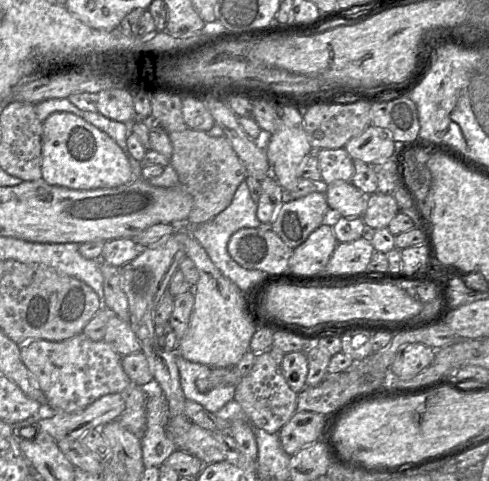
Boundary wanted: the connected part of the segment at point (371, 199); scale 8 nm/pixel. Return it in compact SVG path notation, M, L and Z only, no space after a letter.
M377 191L367 195L367 209L362 215L362 220L367 230L373 232L386 228L397 213L397 203L392 194Z

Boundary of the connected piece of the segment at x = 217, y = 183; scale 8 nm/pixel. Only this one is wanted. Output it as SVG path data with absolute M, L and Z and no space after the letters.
M191 128L169 132L168 136L173 148L170 164L177 173L179 185L193 200L186 224L206 223L231 204L238 186L247 176L245 167L225 136L213 137Z

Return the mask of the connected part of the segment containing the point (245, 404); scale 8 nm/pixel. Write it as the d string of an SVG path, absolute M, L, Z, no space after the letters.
M268 351L256 353L251 371L235 387L234 401L242 408L246 420L268 433L278 433L297 411L298 393L287 384L281 370Z

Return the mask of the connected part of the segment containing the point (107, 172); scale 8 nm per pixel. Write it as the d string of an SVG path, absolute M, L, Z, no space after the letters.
M68 112L53 113L43 122L41 171L46 183L74 190L114 188L134 179L134 171L118 144L105 132Z

